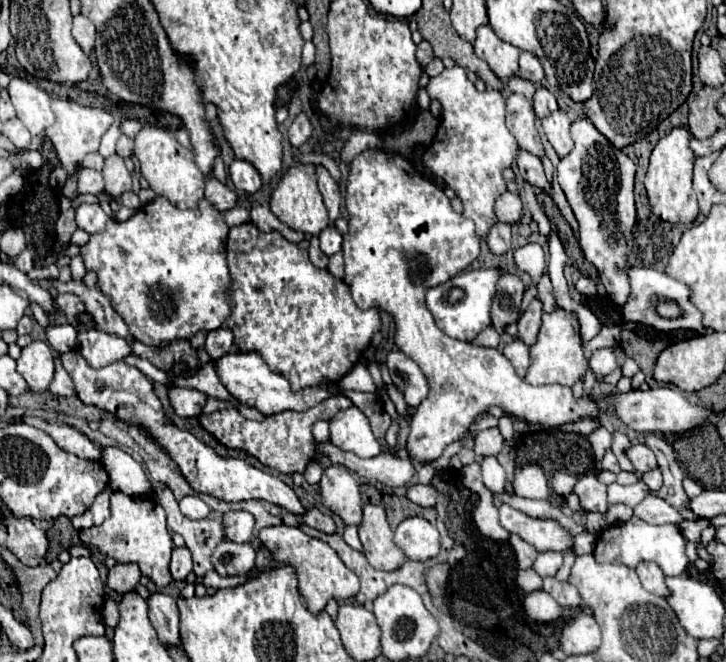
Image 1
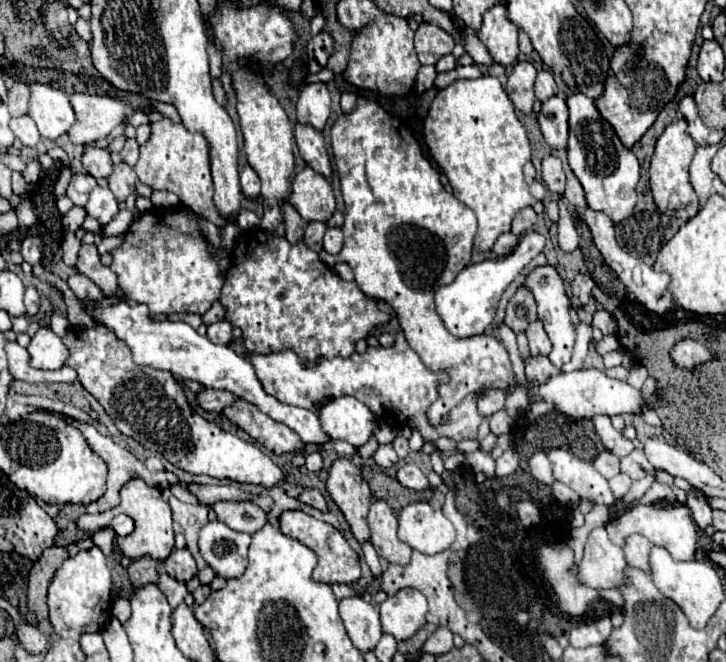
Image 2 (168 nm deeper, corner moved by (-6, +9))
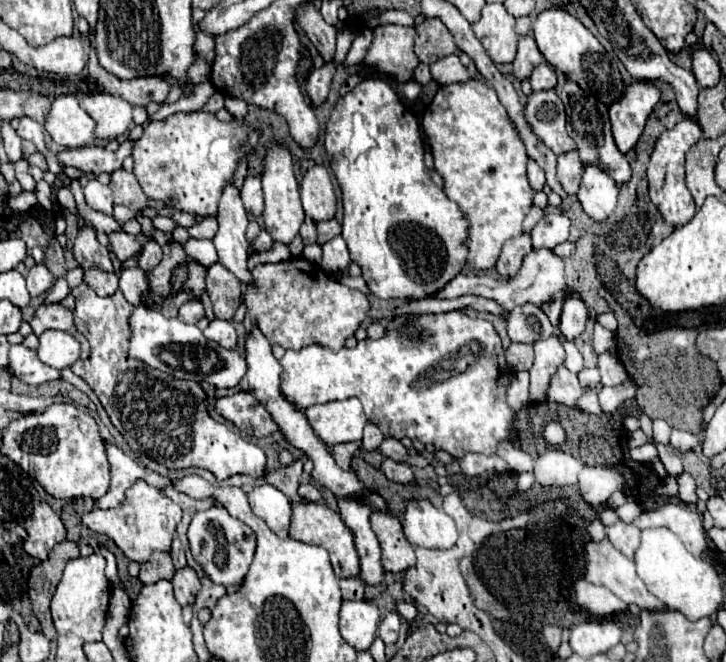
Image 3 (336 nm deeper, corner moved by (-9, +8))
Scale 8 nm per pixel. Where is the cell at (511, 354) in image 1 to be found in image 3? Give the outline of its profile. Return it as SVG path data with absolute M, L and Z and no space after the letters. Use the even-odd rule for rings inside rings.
M559 366L557 374L551 378L547 386L545 402L559 402L559 404L573 408L581 394L583 394L583 388L579 386L577 374L569 372L565 366Z

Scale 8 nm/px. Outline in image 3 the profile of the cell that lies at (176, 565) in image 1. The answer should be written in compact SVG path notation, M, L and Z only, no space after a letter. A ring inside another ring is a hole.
M185 566L185 568L175 570L175 576L173 576L171 584L175 588L175 598L177 598L177 602L181 606L193 604L195 602L195 594L201 588L199 576L197 576L197 572L191 566Z

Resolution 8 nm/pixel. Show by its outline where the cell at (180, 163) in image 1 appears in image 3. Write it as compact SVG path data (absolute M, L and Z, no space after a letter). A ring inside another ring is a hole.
M177 112L161 122L149 122L145 126L143 136L137 140L137 144L133 148L133 160L135 160L133 174L137 176L147 198L163 200L165 204L169 204L177 210L187 210L201 218L215 216L217 200L223 192L225 182L233 180L237 162L241 160L243 154L251 152L255 146L257 146L257 132L237 120L221 122L213 114L205 114L205 112Z

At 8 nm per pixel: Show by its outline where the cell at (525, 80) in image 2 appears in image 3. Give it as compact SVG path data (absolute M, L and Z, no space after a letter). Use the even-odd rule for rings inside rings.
M521 36L519 38L519 48L517 48L517 56L513 60L513 76L523 82L523 80L529 80L531 72L535 66L543 64L545 58L543 54L539 52L533 36Z

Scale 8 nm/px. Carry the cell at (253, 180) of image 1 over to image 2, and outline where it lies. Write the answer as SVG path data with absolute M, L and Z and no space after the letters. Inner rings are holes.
M248 165L244 167L244 171L240 173L240 185L242 185L242 193L248 199L254 199L260 195L260 179L256 175L256 171Z

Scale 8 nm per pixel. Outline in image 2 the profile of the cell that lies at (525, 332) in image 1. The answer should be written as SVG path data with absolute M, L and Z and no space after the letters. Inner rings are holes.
M534 321L528 329L526 329L526 337L530 343L530 353L532 357L540 357L540 355L548 355L552 351L552 343L542 327L540 321Z

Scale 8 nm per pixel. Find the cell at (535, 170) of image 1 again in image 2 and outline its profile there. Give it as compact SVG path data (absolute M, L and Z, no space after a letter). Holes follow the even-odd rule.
M548 155L544 157L542 161L542 177L544 177L544 183L548 185L550 191L554 193L564 193L564 185L566 185L566 175L564 175L564 169L562 169L562 163L558 157L554 155Z

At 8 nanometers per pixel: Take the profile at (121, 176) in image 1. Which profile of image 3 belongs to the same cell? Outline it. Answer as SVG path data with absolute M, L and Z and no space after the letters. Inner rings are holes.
M123 168L115 170L111 174L111 190L115 194L115 204L123 204L135 212L141 212L145 208L151 208L153 202L147 200L147 196L143 194L139 180L135 178L133 172L127 172Z

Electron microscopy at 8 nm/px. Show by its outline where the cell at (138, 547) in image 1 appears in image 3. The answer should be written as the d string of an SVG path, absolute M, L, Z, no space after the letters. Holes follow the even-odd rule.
M137 480L131 488L127 488L125 502L121 506L111 510L95 508L83 516L83 524L87 528L115 540L115 544L123 550L123 554L135 562L147 562L151 552L155 550L169 552L171 540L175 536L175 528L179 522L181 522L179 504L175 504L171 498L163 496L161 490L149 486L143 480Z

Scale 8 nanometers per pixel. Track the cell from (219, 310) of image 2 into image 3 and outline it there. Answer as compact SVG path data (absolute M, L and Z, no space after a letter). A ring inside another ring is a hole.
M213 264L207 274L207 294L213 304L213 314L219 320L231 320L241 300L241 282L223 264Z

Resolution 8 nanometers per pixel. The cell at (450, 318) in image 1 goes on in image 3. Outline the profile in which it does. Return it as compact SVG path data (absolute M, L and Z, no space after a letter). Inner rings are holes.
M547 214L543 216L537 226L531 232L531 242L535 250L541 248L555 248L557 244L565 242L569 236L569 218L565 218L563 214Z

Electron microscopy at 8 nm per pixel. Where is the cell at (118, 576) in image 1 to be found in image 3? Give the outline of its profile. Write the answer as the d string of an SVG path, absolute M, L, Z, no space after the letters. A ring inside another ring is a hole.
M155 552L147 562L141 564L139 580L143 584L155 584L159 580L171 580L175 566L171 562L169 552Z

